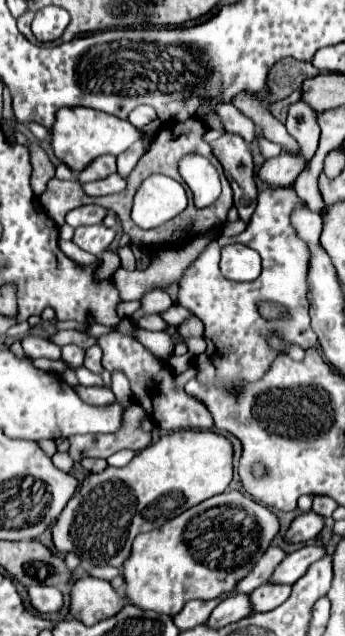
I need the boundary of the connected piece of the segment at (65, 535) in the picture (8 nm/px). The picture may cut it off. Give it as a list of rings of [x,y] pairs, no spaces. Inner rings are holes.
[[[178,430],[166,434],[138,452],[128,466],[108,466],[104,472],[88,476],[52,526],[54,546],[60,552],[74,550],[96,566],[108,564],[120,570],[130,558],[136,534],[160,528],[184,510],[224,492],[232,482],[232,462],[232,442],[218,432]]]

